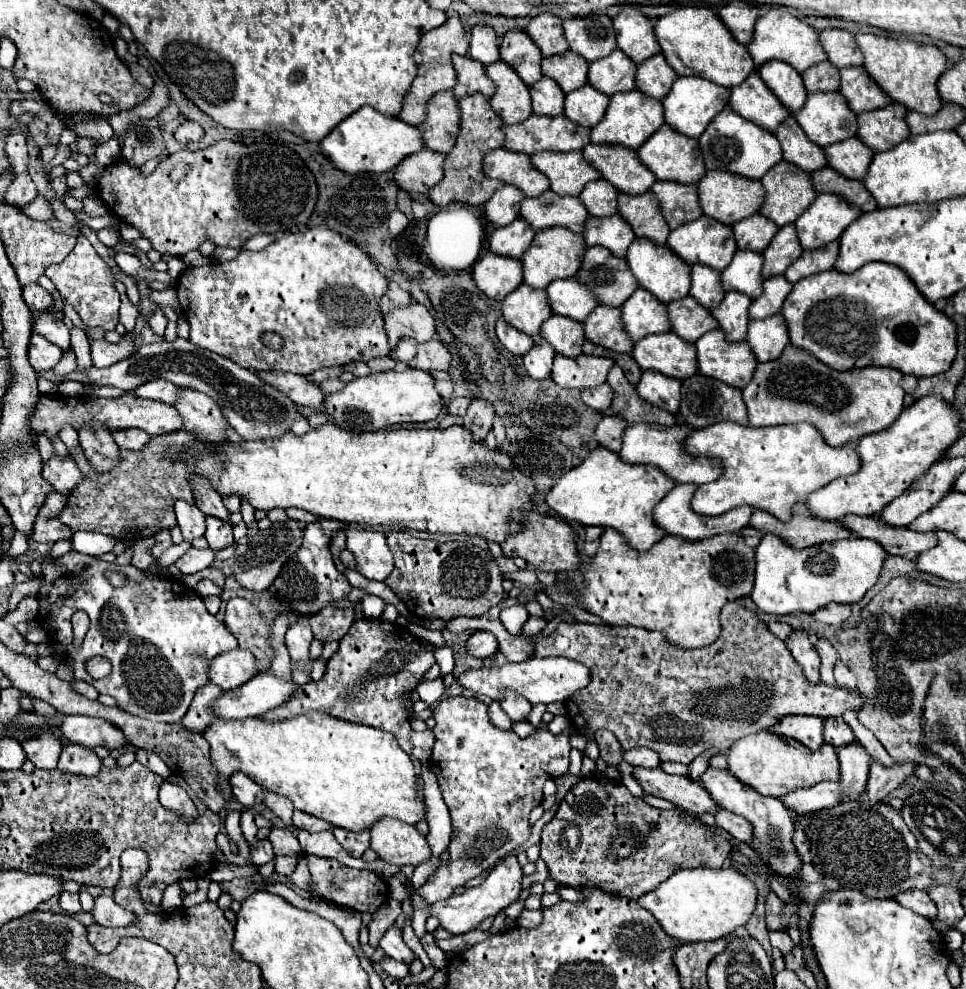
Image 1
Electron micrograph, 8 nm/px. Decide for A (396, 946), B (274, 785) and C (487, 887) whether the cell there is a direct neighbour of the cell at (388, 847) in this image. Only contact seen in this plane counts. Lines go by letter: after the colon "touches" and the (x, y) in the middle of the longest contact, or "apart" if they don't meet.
A: apart
B: touches (395, 818)
C: apart

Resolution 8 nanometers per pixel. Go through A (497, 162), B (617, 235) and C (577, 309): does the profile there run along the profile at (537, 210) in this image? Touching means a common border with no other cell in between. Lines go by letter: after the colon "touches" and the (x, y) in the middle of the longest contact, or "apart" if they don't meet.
A: touches (538, 195)
B: touches (584, 225)
C: apart

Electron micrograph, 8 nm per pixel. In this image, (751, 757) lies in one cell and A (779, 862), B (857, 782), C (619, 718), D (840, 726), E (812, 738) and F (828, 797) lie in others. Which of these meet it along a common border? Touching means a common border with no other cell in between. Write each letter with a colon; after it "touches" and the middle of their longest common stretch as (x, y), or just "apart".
A: touches (750, 786)
B: touches (839, 764)
C: touches (745, 737)
D: touches (830, 743)
E: touches (796, 740)
F: touches (810, 786)

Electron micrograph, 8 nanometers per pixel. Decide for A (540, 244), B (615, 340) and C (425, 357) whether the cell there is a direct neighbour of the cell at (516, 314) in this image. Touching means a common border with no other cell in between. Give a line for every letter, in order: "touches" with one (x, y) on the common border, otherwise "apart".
A: touches (532, 286)
B: apart
C: apart

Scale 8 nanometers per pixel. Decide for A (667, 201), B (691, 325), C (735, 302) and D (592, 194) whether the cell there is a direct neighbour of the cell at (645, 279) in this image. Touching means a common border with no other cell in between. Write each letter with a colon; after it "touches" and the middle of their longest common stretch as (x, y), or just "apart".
A: apart
B: touches (676, 300)
C: apart
D: apart

